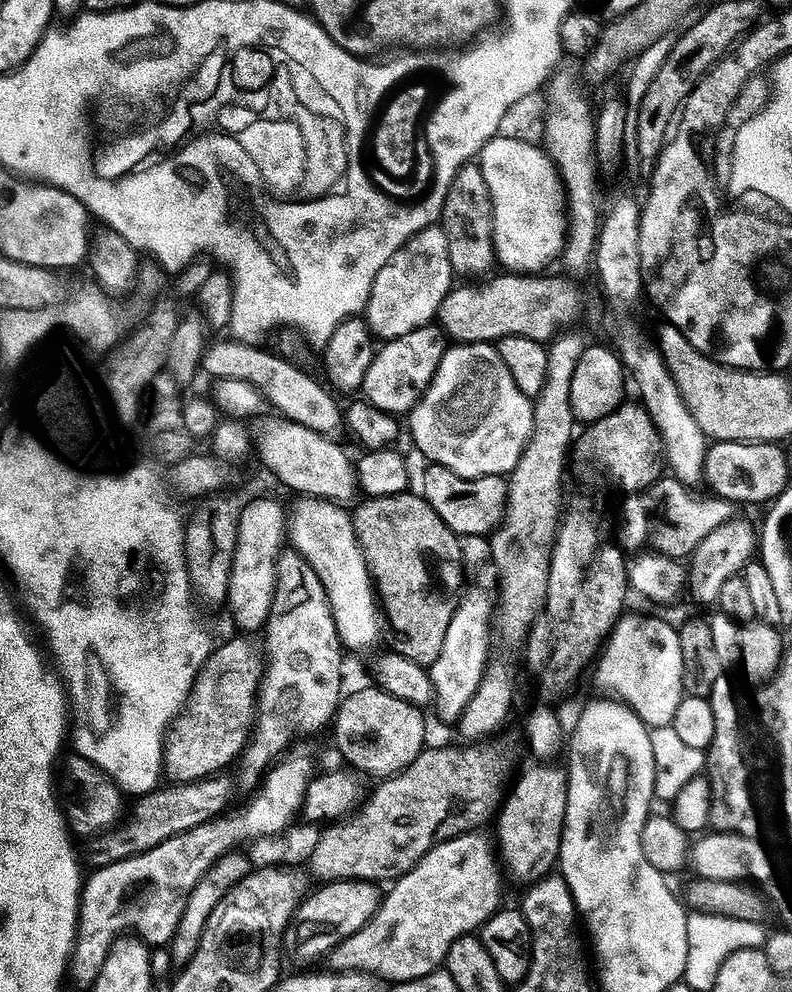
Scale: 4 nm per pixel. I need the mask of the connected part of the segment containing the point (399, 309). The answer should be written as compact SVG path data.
M423 227L378 272L364 311L369 330L380 341L388 343L418 328L427 327L439 315L441 304L455 282L456 275L450 262L449 243L443 227Z

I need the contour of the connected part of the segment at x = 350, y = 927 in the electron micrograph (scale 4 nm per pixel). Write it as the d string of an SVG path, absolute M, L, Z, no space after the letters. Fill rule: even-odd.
M331 881L320 888L322 889L313 895L311 893L303 901L296 911L295 918L284 932L283 955L286 954L298 964L308 964L327 957L333 948L366 927L381 906L382 892L379 892L379 887L371 881Z

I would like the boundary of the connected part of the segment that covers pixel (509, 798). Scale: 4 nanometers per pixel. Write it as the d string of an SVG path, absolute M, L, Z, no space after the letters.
M536 762L533 763L533 768L529 772L524 772L520 776L520 781L511 785L510 791L507 793L506 799L503 801L502 807L498 812L498 819L496 824L496 836L500 839L500 846L498 842L498 856L502 861L503 867L506 869L507 875L512 875L518 883L527 885L529 882L537 882L549 875L557 867L557 860L559 858L559 846L562 842L562 830L563 822L566 818L566 804L567 804L567 786L568 786L568 774L563 767L560 768L556 765L556 762Z

